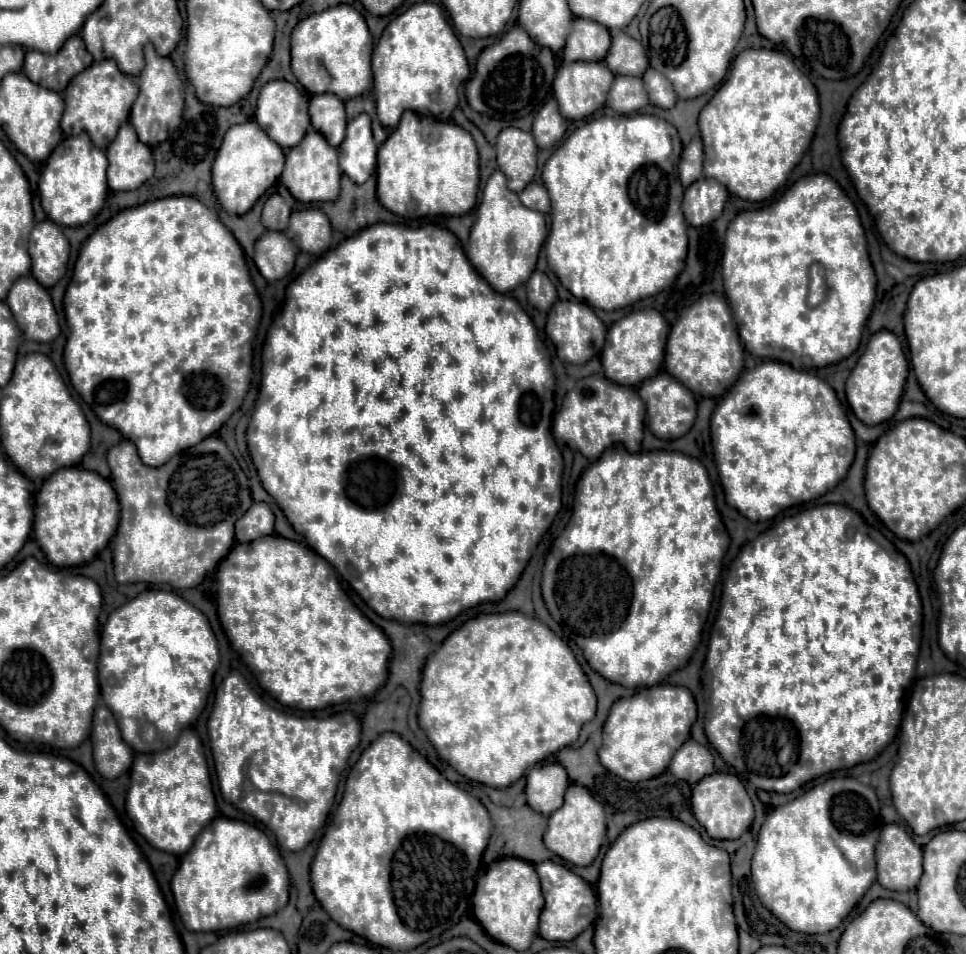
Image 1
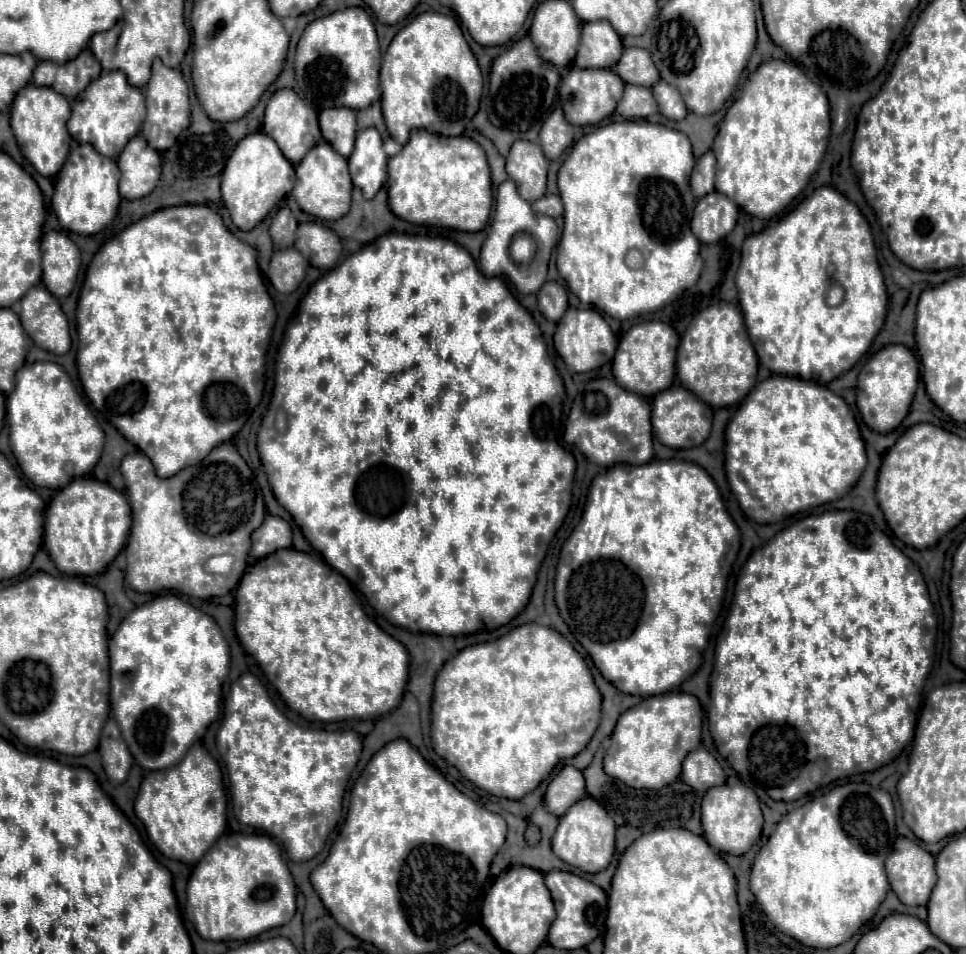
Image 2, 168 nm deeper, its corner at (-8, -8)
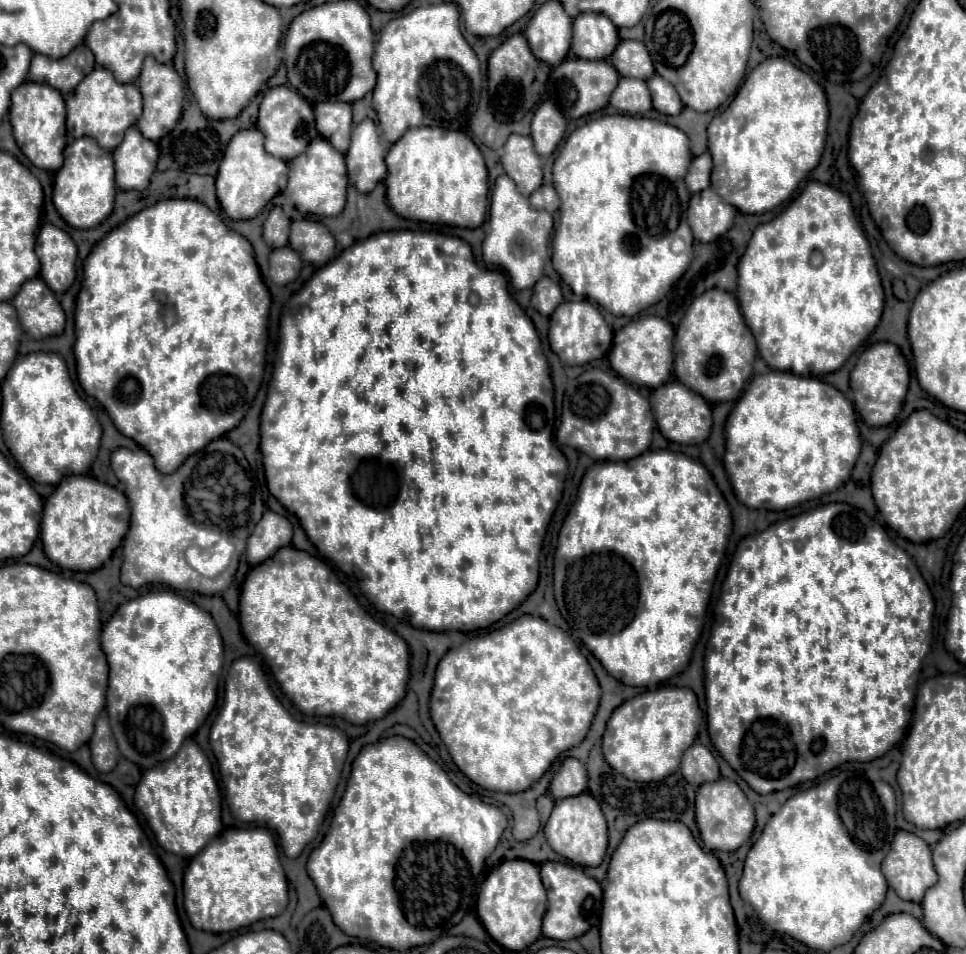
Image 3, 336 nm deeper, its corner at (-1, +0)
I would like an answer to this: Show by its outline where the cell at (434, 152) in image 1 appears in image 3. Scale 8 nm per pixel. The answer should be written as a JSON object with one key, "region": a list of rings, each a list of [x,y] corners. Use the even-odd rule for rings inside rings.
{"region":[[[440,127],[408,129],[408,133],[404,133],[404,137],[392,145],[390,153],[386,155],[386,165],[390,171],[386,177],[386,199],[400,217],[468,229],[476,229],[484,223],[488,207],[488,171],[480,149],[466,133]]]}

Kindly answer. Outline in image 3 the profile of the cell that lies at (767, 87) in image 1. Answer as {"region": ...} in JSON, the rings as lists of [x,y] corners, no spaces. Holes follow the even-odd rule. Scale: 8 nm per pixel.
{"region":[[[770,57],[770,59],[764,59],[762,63],[758,63],[746,77],[744,85],[740,87],[740,91],[736,93],[734,101],[728,105],[728,109],[720,115],[716,115],[712,119],[712,123],[708,125],[708,151],[714,159],[714,169],[712,169],[712,189],[716,189],[716,193],[720,193],[722,201],[724,203],[730,203],[734,205],[738,211],[742,213],[766,213],[774,207],[778,207],[780,203],[784,203],[792,193],[794,189],[798,187],[798,183],[820,163],[820,157],[822,157],[822,151],[824,151],[824,141],[826,141],[826,127],[828,127],[828,103],[826,103],[826,93],[824,89],[802,69],[798,69],[796,65],[792,65],[788,59],[784,57]]]}

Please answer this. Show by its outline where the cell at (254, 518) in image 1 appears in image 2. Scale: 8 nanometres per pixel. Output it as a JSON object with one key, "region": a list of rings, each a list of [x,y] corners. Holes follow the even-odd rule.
{"region":[[[267,515],[263,525],[255,529],[255,533],[251,535],[251,543],[253,543],[251,547],[253,559],[265,557],[267,553],[273,553],[275,549],[291,547],[291,527],[285,519]]]}

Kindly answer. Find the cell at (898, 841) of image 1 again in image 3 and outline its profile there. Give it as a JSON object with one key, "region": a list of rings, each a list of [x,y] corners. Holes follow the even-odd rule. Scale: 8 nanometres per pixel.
{"region":[[[898,831],[894,835],[892,847],[882,861],[882,873],[888,881],[888,885],[896,891],[896,895],[900,899],[914,901],[914,903],[920,903],[926,889],[936,883],[936,871],[934,871],[934,865],[932,865],[930,847],[926,845],[924,839],[920,839],[914,833],[908,833],[908,831]]]}

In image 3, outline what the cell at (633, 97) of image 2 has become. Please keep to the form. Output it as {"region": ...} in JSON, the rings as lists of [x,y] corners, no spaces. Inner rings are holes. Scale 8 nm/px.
{"region":[[[620,77],[620,83],[610,97],[610,105],[630,115],[652,109],[652,99],[650,99],[646,81],[632,79],[632,77]]]}

